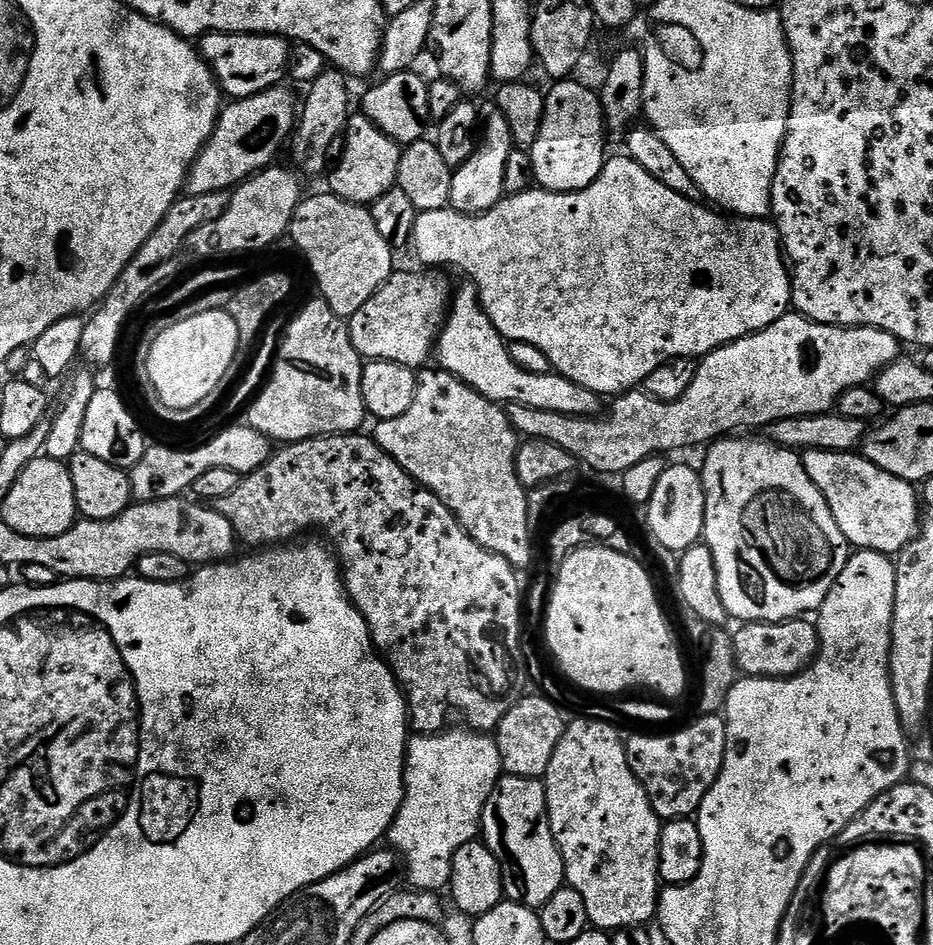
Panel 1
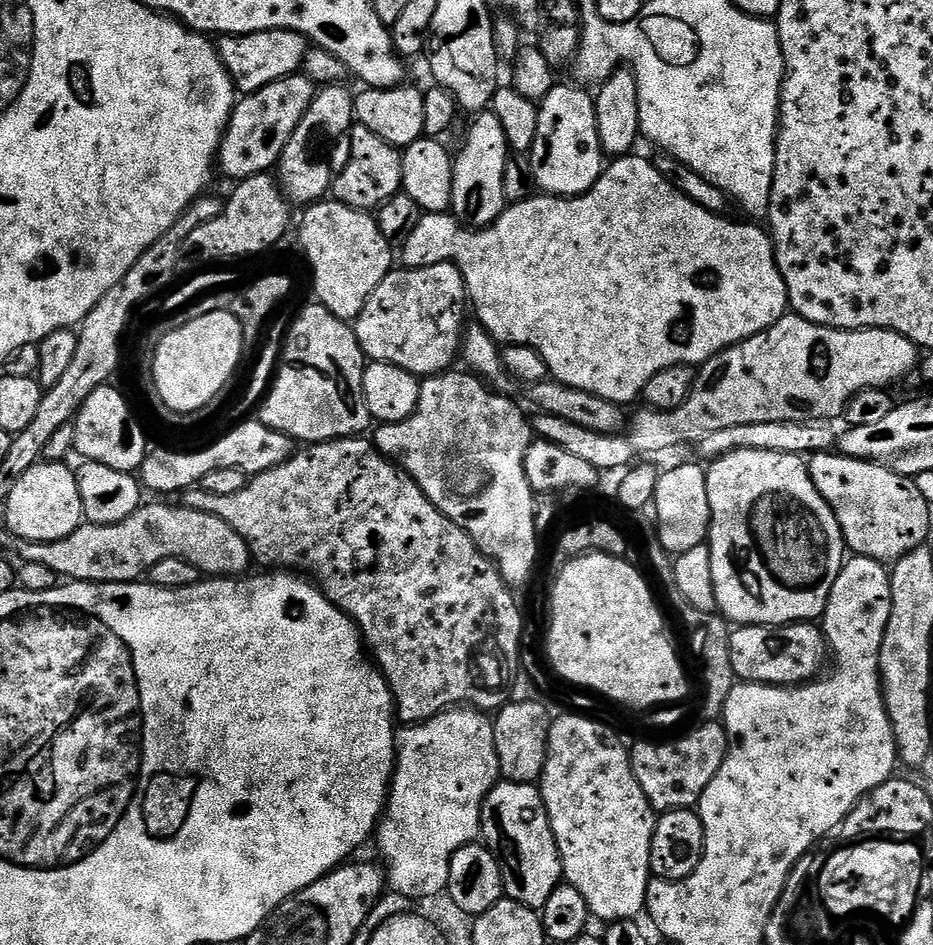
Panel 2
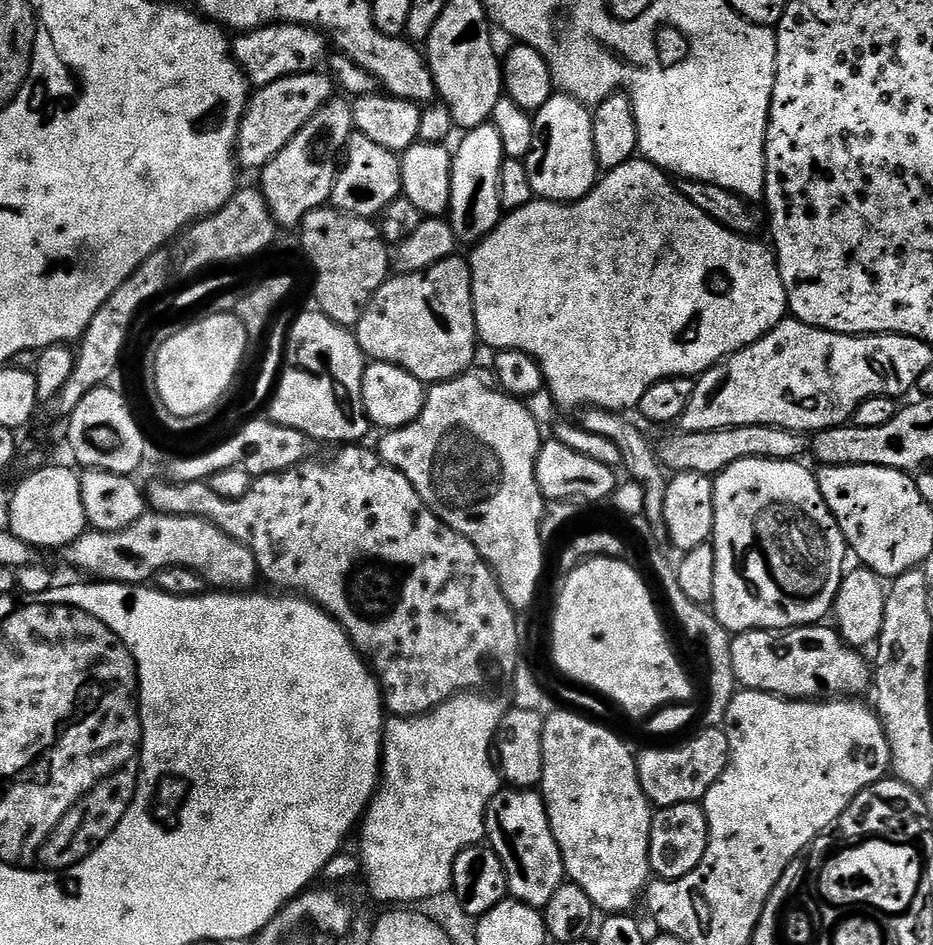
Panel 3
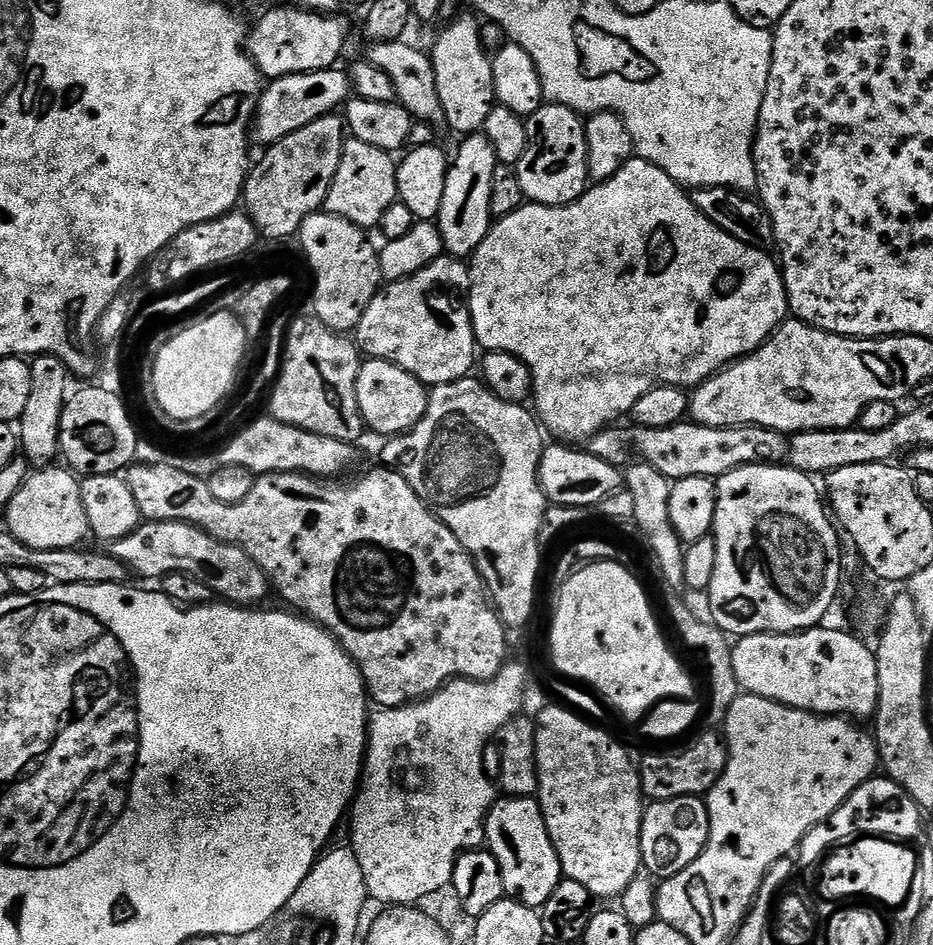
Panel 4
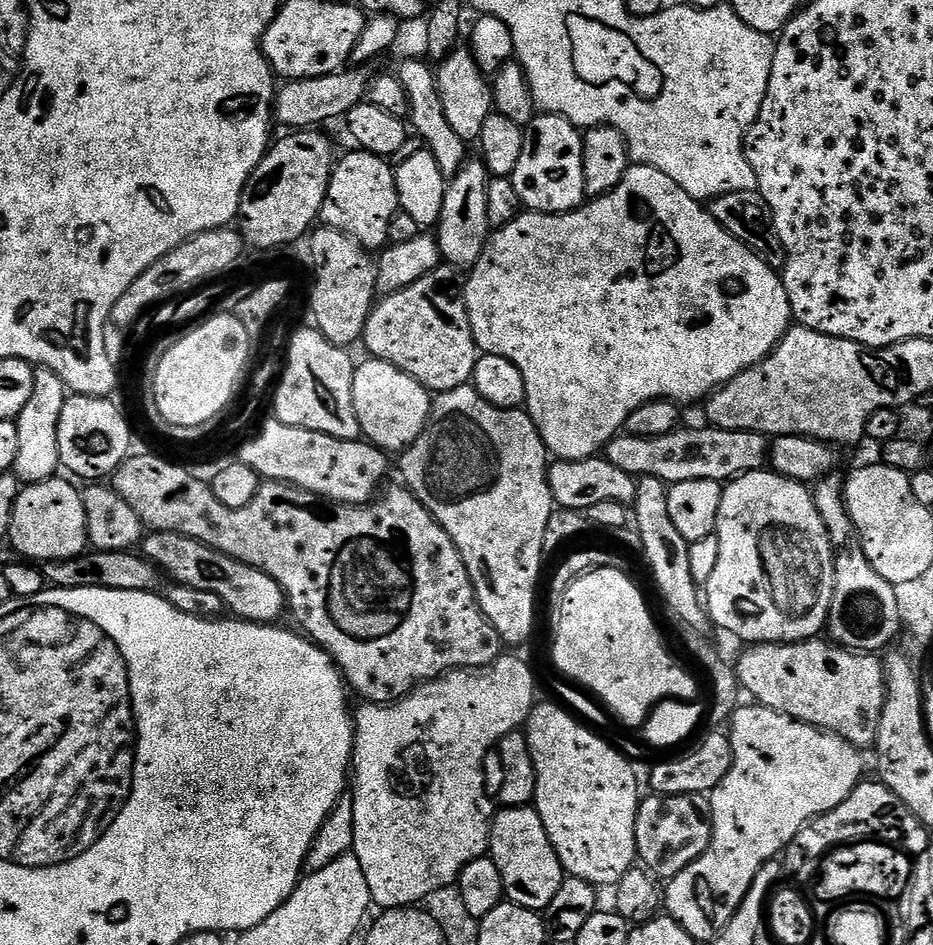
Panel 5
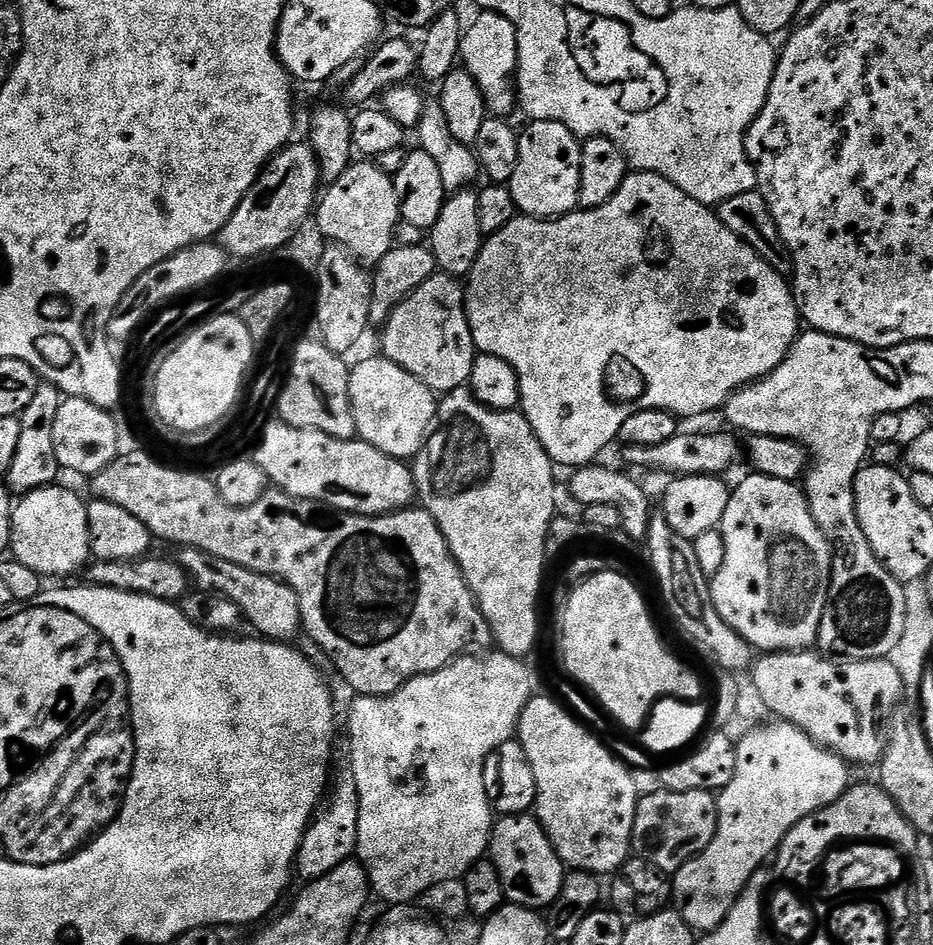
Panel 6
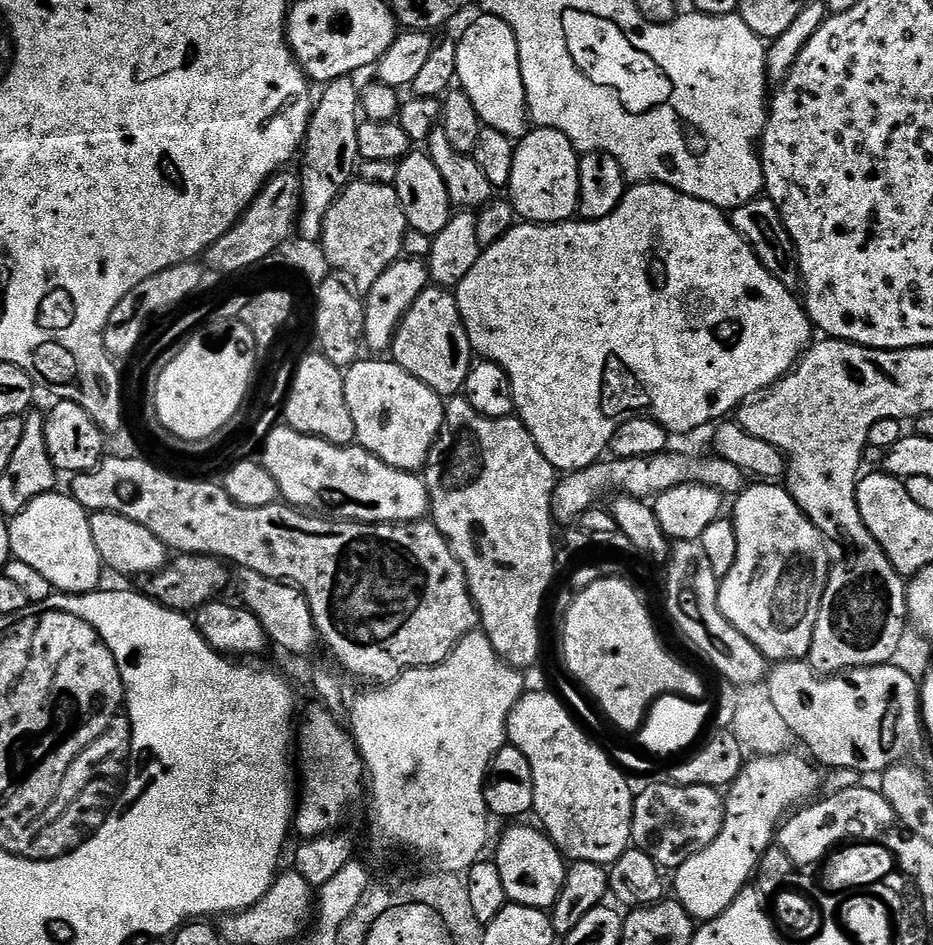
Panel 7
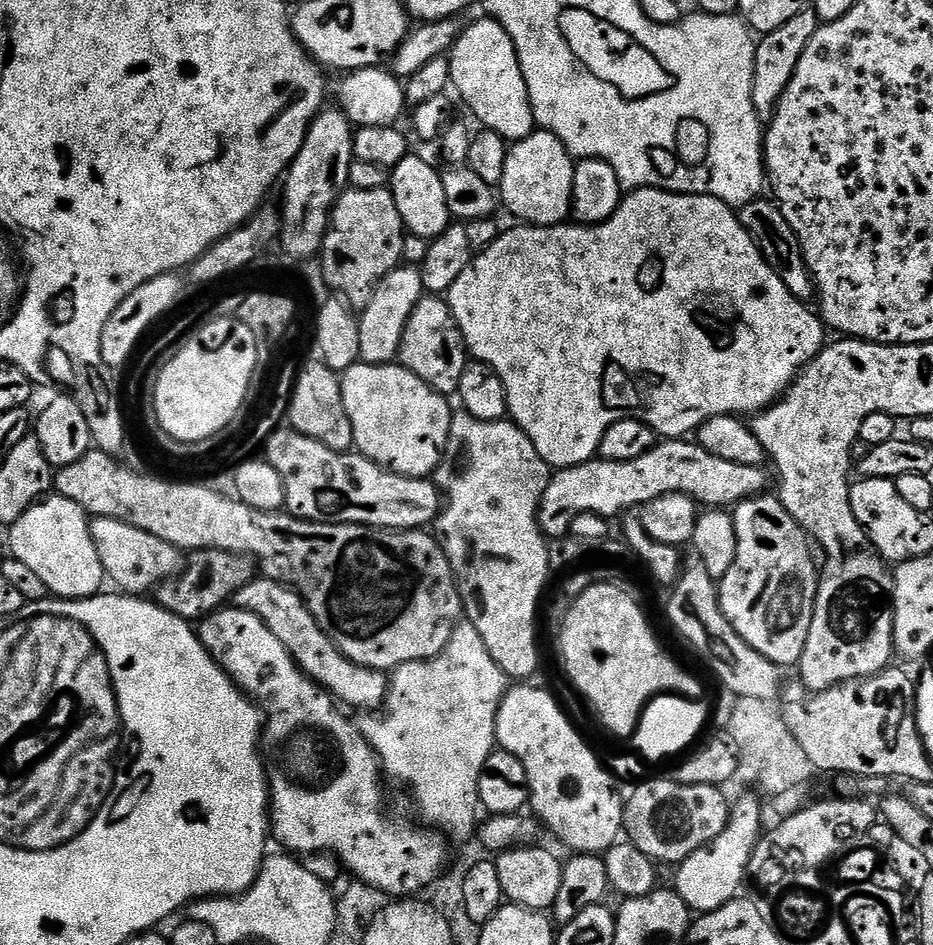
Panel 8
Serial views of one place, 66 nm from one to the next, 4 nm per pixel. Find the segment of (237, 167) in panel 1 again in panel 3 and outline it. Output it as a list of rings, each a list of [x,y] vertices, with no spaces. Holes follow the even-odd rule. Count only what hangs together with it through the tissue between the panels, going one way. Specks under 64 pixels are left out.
[[[313,70],[299,76],[283,76],[269,84],[257,87],[251,93],[247,108],[240,118],[240,129],[236,135],[236,158],[241,169],[264,169],[290,138],[306,126],[308,119],[334,96],[332,77],[319,76]]]

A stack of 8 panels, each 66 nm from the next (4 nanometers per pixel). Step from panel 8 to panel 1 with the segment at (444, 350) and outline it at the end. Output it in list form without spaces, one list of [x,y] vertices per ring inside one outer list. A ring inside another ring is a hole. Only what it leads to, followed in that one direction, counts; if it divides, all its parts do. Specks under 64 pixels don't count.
[[[418,270],[420,272],[393,271],[392,276],[380,289],[354,314],[348,321],[348,333],[354,342],[354,350],[365,361],[385,360],[386,362],[398,362],[402,366],[413,370],[420,370],[433,359],[438,348],[440,330],[444,326],[445,319],[450,307],[450,301],[454,295],[453,289],[448,289],[448,284],[432,270]]]

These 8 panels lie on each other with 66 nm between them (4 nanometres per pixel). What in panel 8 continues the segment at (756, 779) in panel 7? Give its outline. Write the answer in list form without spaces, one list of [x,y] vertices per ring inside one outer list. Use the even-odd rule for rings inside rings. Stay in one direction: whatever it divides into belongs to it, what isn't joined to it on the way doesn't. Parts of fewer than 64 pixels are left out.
[[[744,796],[730,808],[728,825],[714,842],[694,850],[694,854],[681,860],[676,872],[674,891],[688,903],[693,913],[703,914],[718,910],[726,902],[735,900],[741,891],[740,883],[745,883],[746,869],[750,858],[760,843],[760,804],[752,796]]]

